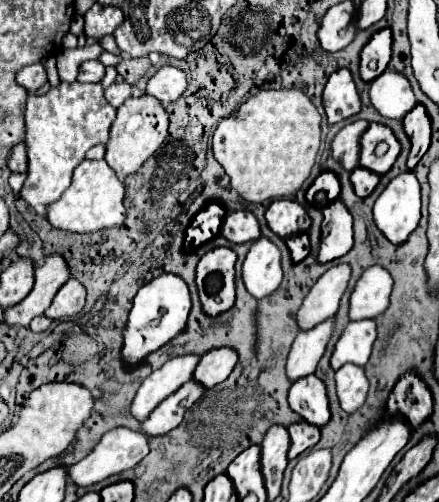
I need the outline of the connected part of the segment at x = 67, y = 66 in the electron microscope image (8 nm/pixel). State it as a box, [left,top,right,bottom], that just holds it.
[58,44,102,82]

